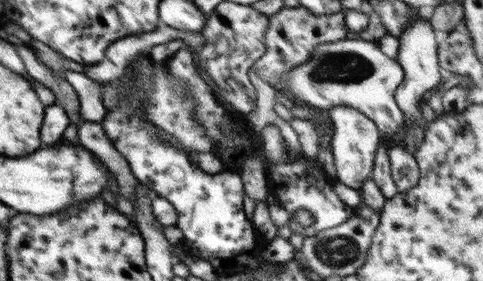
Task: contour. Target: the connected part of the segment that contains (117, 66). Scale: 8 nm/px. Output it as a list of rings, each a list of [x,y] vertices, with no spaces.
[[[173,27],[155,31],[128,35],[111,43],[111,48],[106,61],[98,64],[84,65],[85,75],[99,83],[108,83],[124,77],[128,65],[139,55],[149,55],[154,45],[161,45],[173,39],[183,39],[185,45],[191,48],[200,48],[204,44],[204,37],[199,31],[181,31]]]

